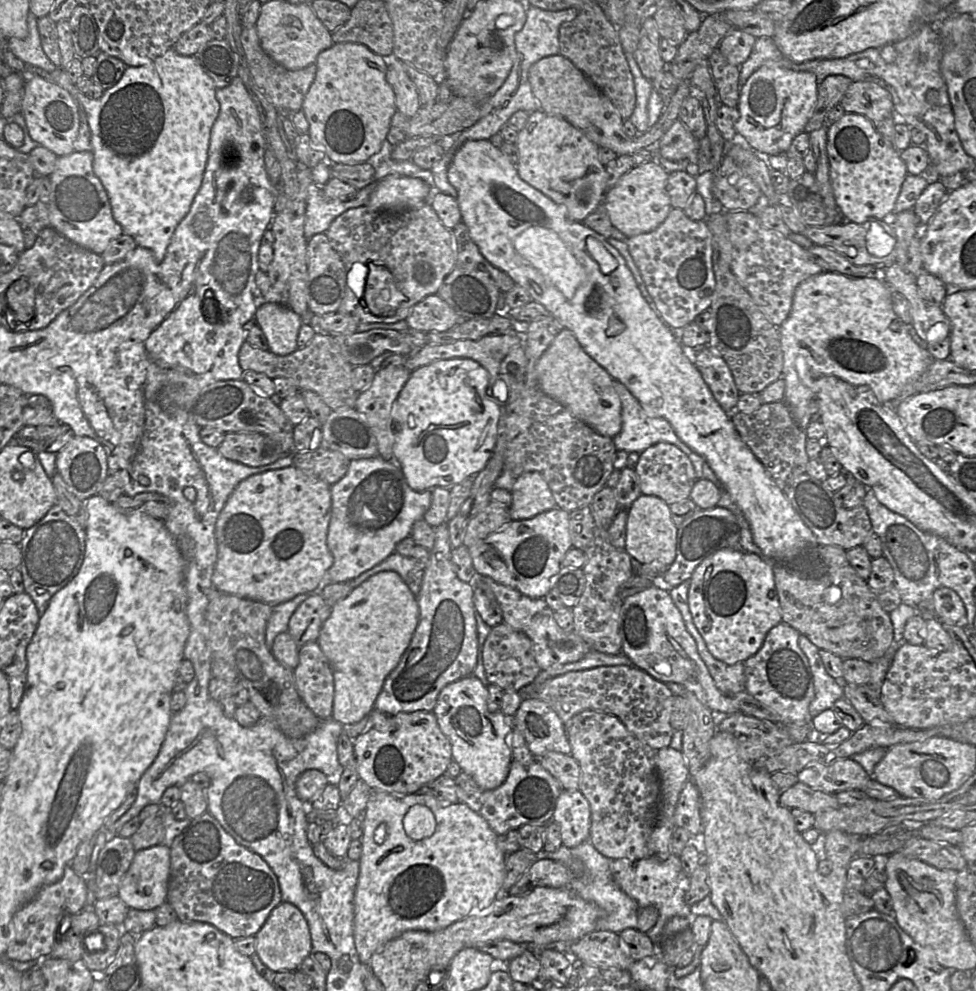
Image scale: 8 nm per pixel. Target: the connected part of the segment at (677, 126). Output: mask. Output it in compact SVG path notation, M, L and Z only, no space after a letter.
M677 119L659 139L658 150L668 160L689 160L697 163L699 145L699 140Z

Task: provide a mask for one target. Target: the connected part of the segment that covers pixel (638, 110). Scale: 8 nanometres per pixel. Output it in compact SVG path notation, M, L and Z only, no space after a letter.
M624 53L633 76L635 88L635 107L629 117L638 133L645 132L659 119L665 100L652 87L651 81L642 74L633 54Z

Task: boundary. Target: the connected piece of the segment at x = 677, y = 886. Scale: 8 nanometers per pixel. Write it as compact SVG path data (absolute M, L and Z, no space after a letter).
M671 855L665 860L655 856L639 860L615 859L611 862L611 872L615 883L638 903L640 909L647 906L657 908L659 912L657 922L646 934L658 948L663 942L663 927L672 917L705 915L713 920L723 921L723 917L712 903L710 895L692 906L685 902L685 894L690 888L690 878L685 874L678 856Z

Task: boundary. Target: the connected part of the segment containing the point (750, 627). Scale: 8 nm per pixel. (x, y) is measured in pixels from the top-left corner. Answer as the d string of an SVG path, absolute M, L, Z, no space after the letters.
M724 548L706 557L694 570L689 579L689 610L717 660L727 665L744 663L760 649L767 633L782 622L773 566L757 554Z

